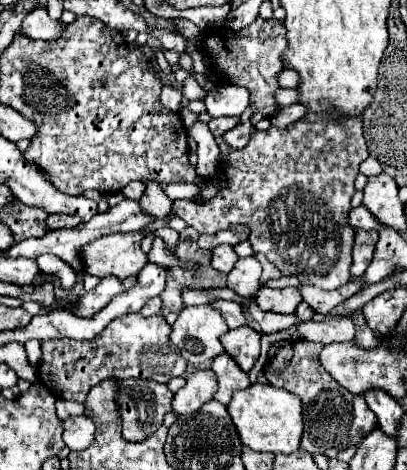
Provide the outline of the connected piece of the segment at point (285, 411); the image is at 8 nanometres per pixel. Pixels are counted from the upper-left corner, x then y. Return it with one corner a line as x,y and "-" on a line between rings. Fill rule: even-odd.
253,384
233,394
227,412
237,428
241,442
251,450
291,454
299,448
303,434
303,416
301,416
301,400
295,394
267,384

